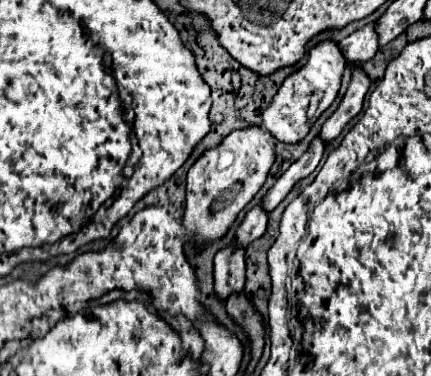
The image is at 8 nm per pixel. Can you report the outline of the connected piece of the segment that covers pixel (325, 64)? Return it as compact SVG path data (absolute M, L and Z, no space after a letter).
M328 40L312 48L308 64L284 80L284 84L272 98L270 106L262 112L262 128L268 130L278 142L284 144L300 142L308 134L310 126L320 118L320 114L334 102L340 88L342 72L344 72L344 58L338 44Z

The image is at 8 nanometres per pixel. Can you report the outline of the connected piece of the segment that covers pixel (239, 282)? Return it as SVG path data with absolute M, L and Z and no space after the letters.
M232 246L220 250L214 256L214 294L218 300L228 300L230 294L240 294L244 290L244 250L232 250Z

